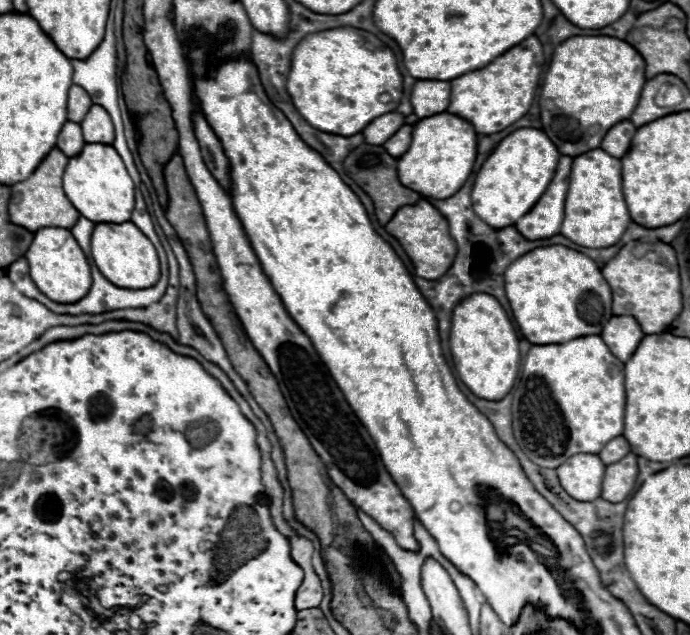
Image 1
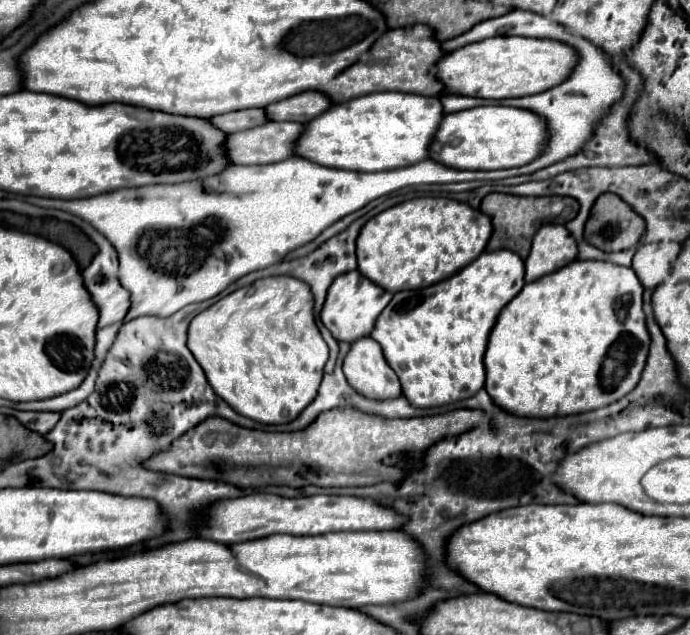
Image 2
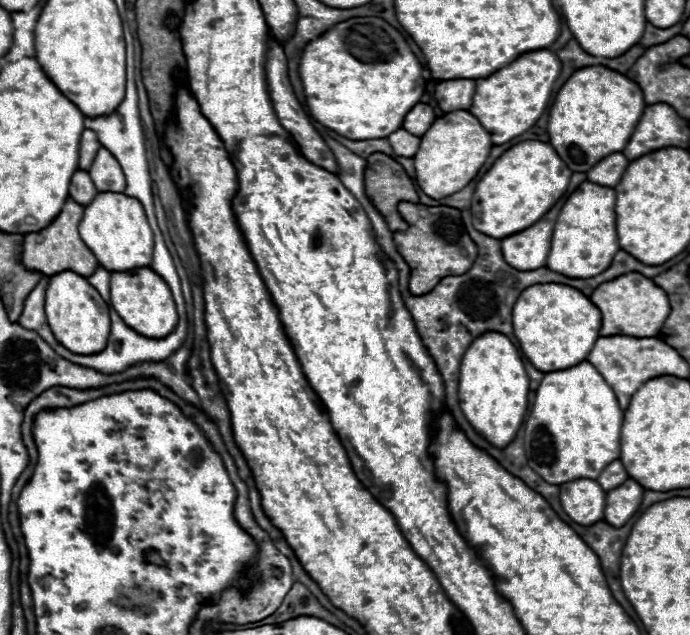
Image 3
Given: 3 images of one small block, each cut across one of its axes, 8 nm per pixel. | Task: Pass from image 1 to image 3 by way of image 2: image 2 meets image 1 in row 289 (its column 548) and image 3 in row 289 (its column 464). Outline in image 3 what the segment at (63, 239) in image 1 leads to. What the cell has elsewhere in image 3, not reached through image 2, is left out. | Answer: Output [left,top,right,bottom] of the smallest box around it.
[44,272,110,354]

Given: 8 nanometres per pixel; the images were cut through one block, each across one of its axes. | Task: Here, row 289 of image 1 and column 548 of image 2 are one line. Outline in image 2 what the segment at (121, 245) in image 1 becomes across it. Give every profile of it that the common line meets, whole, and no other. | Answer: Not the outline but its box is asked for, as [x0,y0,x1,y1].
[430,106,550,170]

